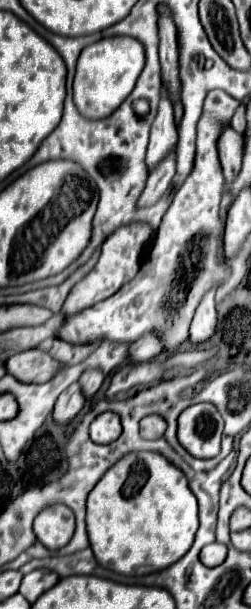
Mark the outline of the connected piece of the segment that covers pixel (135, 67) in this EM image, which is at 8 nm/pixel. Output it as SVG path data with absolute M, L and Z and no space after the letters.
M114 36L102 38L86 46L78 58L76 76L74 76L74 104L82 116L98 120L112 114L134 90L140 72L144 70L146 56L140 40L132 36Z

